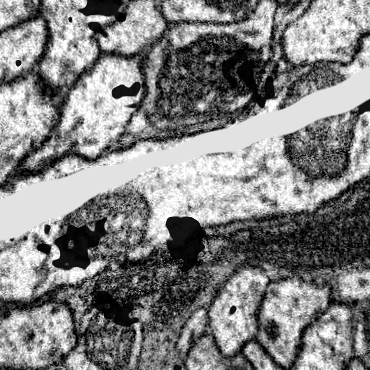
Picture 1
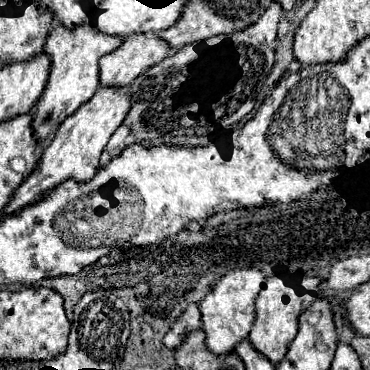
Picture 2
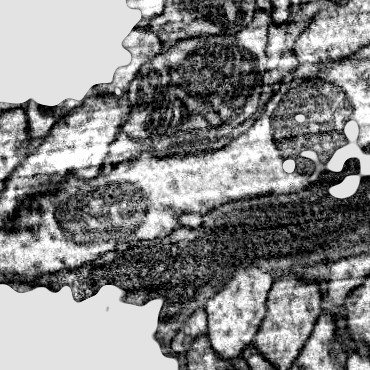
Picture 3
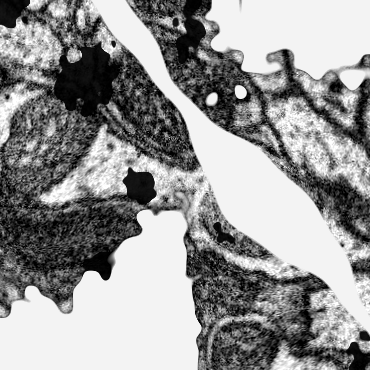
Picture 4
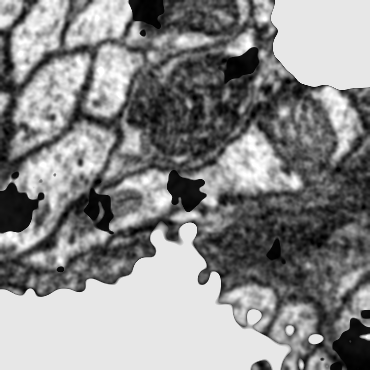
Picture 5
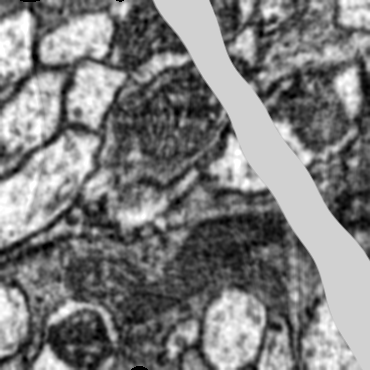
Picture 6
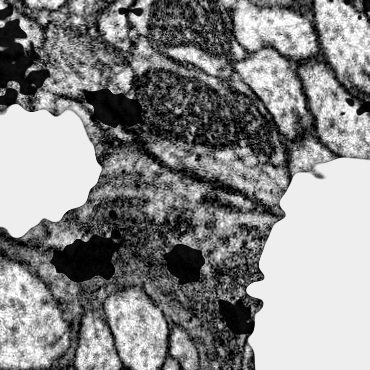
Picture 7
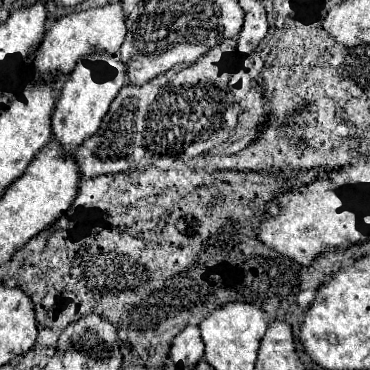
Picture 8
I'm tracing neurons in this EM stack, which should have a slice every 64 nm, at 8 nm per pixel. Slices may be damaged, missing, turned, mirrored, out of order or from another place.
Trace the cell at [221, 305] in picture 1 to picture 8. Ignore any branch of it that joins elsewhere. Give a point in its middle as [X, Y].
[232, 336]

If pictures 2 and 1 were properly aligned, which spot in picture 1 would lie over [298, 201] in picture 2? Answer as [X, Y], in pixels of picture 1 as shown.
[303, 211]

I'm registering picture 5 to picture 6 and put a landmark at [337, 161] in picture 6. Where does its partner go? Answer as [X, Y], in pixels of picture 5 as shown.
[326, 177]

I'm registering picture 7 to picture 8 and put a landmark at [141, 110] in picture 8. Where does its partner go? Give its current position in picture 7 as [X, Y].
[234, 107]

